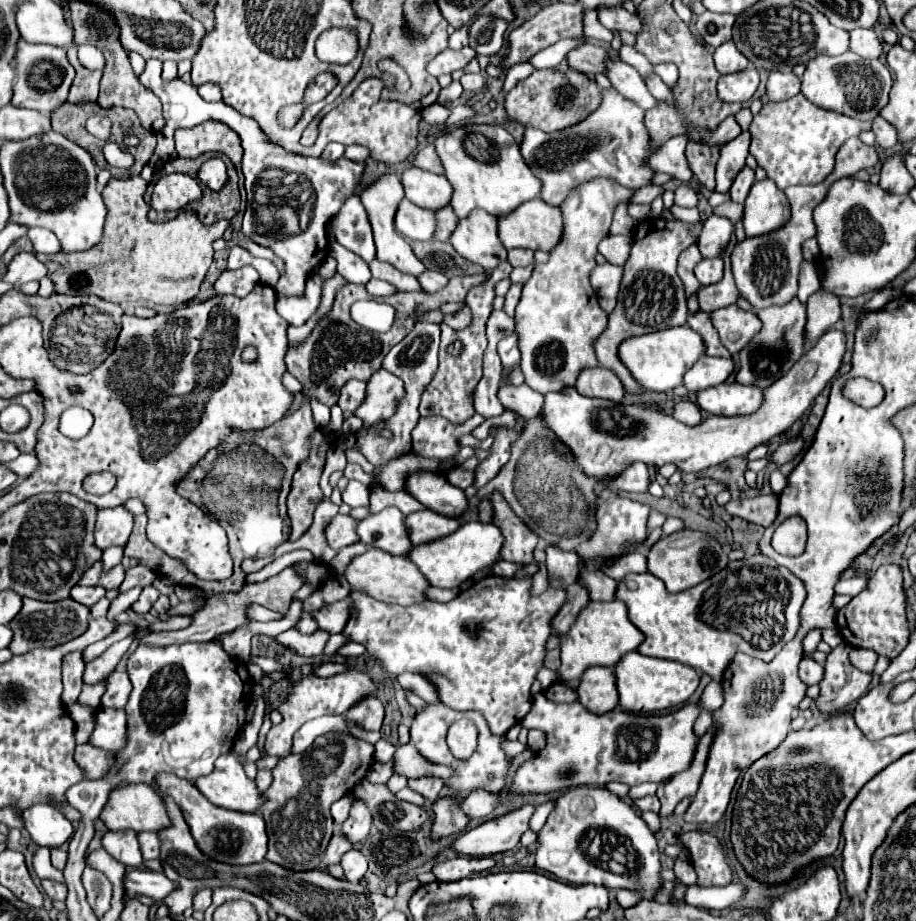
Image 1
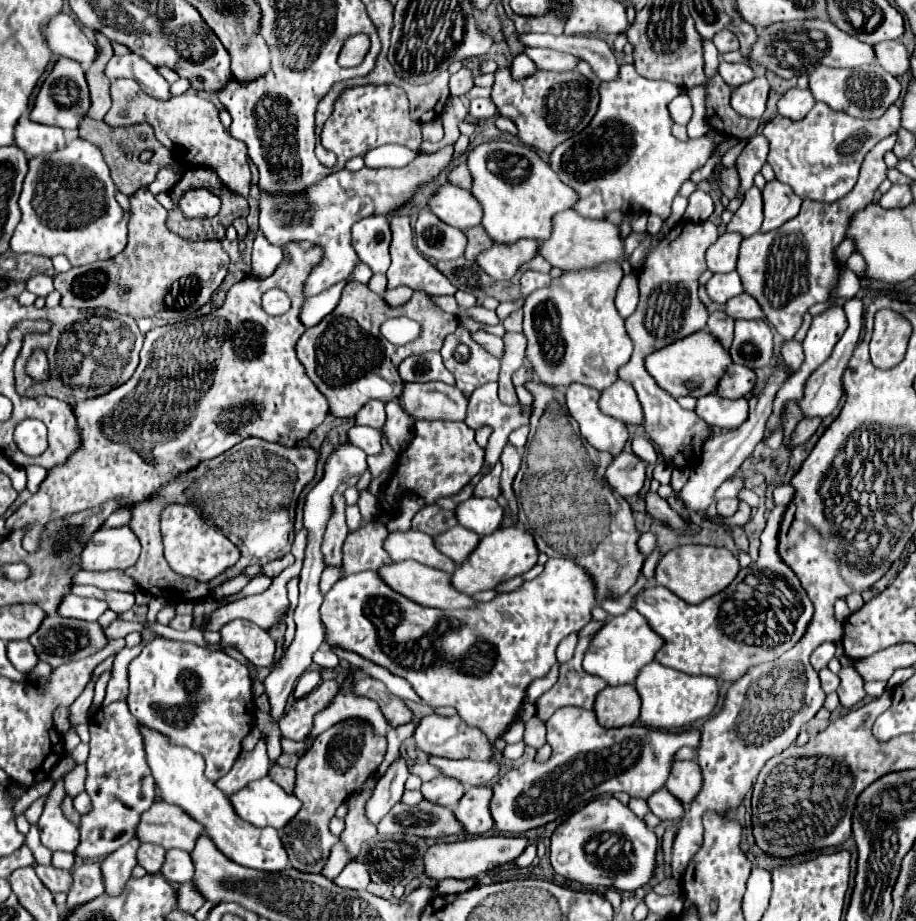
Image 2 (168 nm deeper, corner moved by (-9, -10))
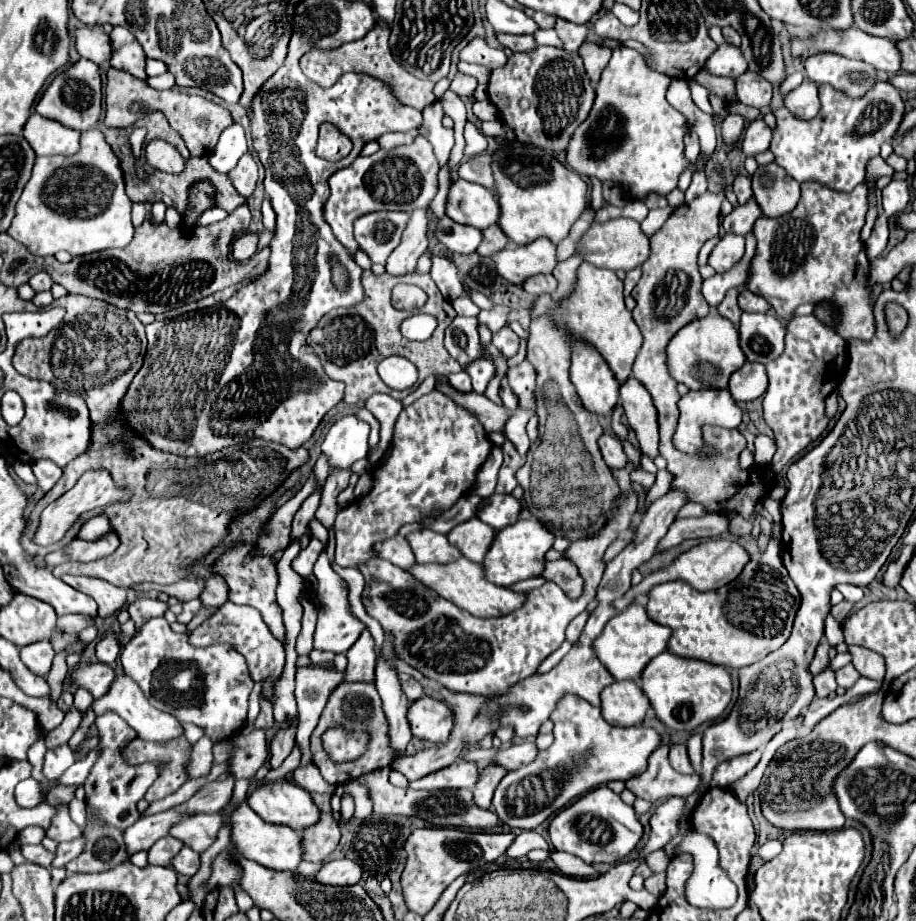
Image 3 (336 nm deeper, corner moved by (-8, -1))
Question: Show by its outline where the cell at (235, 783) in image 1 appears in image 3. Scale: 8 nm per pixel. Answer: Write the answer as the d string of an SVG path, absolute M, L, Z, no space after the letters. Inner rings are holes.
M289 781L257 785L247 797L247 803L263 821L287 825L295 831L315 825L321 817L311 795Z

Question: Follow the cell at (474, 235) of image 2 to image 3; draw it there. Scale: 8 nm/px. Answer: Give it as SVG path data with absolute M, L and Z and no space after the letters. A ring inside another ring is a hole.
M491 225L487 229L483 229L483 243L479 245L477 253L483 257L493 255L495 251L503 251L507 247L509 239L507 235L503 235L503 229L499 225Z

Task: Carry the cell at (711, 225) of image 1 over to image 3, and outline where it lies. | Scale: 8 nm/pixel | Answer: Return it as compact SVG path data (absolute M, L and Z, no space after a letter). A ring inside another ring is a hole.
M725 235L709 255L709 265L717 273L729 271L745 253L745 239L741 235Z

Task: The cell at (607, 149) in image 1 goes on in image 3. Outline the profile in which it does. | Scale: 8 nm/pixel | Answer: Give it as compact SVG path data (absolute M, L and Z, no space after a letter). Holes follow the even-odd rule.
M622 44L616 46L609 65L601 75L601 81L597 83L595 105L585 123L579 125L571 137L567 149L567 165L585 177L595 175L601 181L613 179L633 199L643 199L651 191L659 195L671 193L677 187L677 179L681 171L689 165L689 161L683 155L683 137L687 133L687 119L677 109L673 109L665 99L669 81L671 79L667 75L649 69L645 59L635 49L623 47Z

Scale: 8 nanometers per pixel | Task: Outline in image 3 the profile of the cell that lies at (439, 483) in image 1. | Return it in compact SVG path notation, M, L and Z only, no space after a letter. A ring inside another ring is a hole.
M491 495L483 507L479 507L477 517L491 525L495 531L501 531L517 523L521 513L521 503L513 495Z

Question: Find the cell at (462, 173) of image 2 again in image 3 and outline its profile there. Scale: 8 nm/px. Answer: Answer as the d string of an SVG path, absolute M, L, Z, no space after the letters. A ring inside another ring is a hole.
M485 151L483 155L477 155L477 157L471 157L467 161L463 161L459 165L459 177L465 179L465 181L471 181L471 183L479 183L487 189L493 191L495 187L495 181L493 181L493 175L491 175L491 153Z

